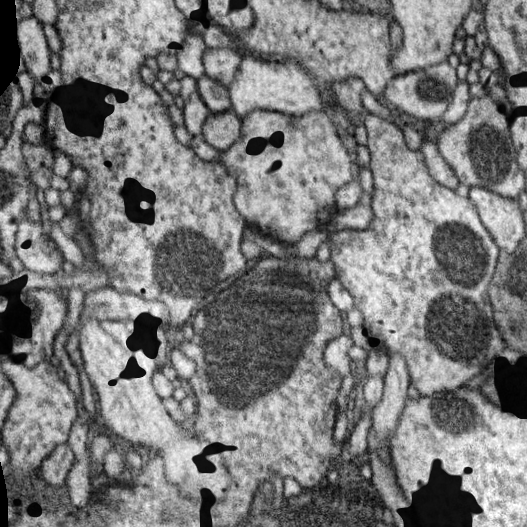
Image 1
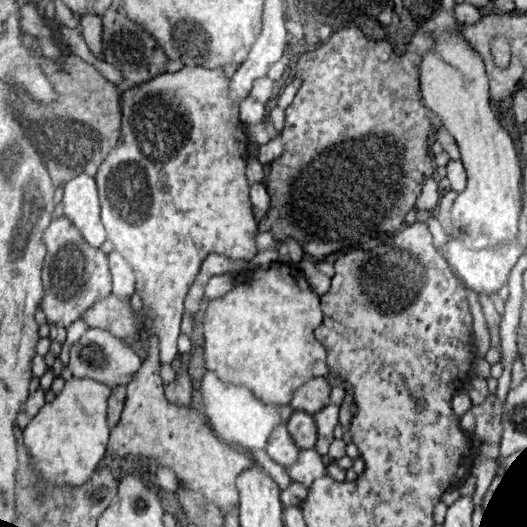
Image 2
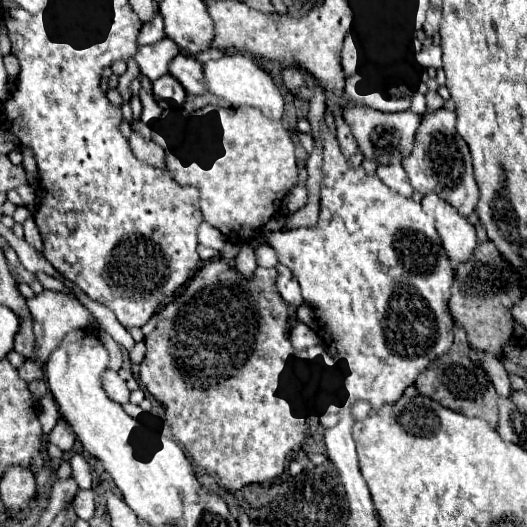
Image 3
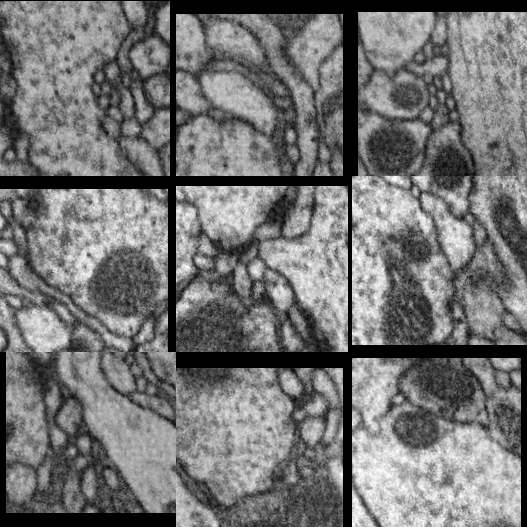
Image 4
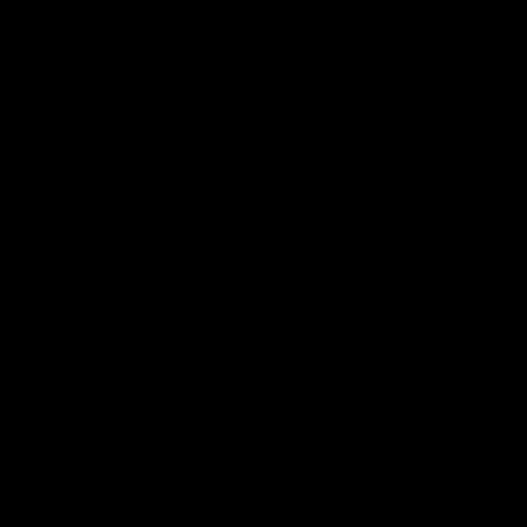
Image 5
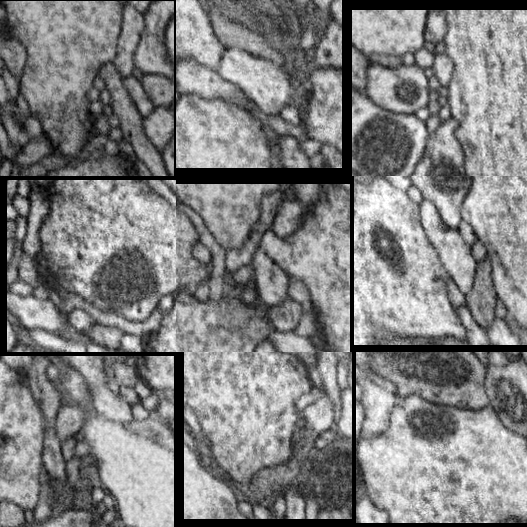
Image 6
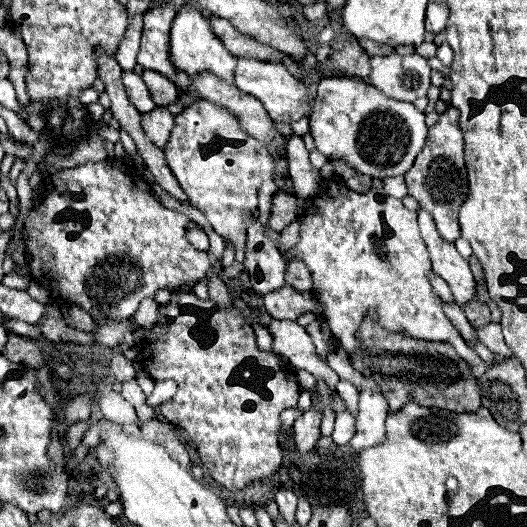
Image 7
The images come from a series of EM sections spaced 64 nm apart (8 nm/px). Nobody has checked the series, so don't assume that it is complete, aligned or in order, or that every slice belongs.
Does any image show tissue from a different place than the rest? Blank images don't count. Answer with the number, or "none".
none

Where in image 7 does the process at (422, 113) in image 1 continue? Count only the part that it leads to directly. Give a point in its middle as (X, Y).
(404, 78)

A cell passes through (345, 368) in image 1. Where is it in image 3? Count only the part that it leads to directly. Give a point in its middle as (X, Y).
(302, 338)

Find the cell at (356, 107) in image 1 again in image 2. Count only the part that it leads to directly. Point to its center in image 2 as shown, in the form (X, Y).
(180, 391)

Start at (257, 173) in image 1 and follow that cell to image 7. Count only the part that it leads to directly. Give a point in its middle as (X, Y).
(221, 168)

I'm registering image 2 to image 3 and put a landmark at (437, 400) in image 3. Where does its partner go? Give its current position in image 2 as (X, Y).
(163, 48)

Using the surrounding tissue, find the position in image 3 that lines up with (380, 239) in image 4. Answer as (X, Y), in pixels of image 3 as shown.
(380, 245)

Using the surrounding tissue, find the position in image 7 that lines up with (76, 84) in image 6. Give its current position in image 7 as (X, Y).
(78, 84)

